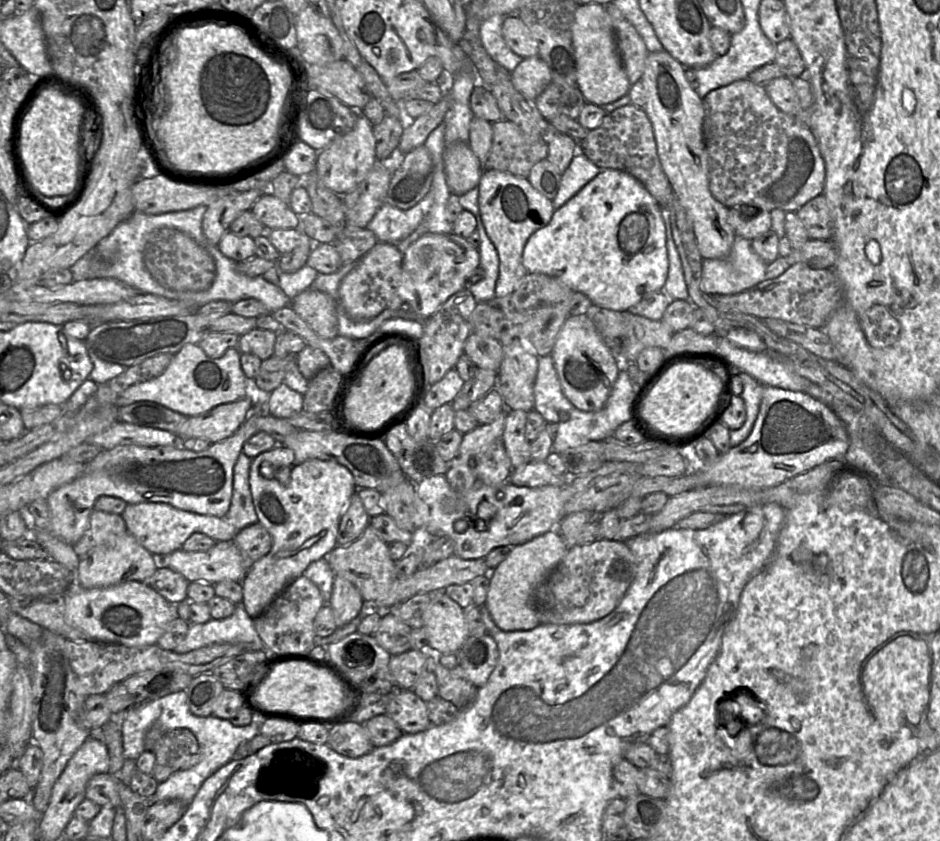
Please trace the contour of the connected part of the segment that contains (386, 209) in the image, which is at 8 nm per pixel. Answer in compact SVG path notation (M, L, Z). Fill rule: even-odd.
M384 202L366 228L375 234L378 242L398 243L412 234L420 226L422 221L423 212L421 210L420 202L408 210L400 210L391 204Z

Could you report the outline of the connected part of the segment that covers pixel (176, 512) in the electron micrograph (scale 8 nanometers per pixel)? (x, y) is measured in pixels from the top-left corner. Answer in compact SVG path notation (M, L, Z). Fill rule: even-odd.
M165 503L127 504L121 516L125 522L127 532L156 557L164 557L181 549L184 542L193 533L206 534L219 542L233 541L239 532L236 527L223 518L180 510Z

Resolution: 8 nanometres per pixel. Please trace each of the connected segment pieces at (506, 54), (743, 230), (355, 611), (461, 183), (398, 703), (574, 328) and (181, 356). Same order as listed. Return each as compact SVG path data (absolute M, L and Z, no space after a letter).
M494 15L481 22L480 39L489 56L507 72L512 73L524 58L515 54L503 38L502 26L506 17Z
M748 207L729 208L729 223L736 236L753 240L771 230L771 216L768 211Z
M335 575L328 604L332 608L337 627L342 627L360 614L364 599L354 584L340 575Z
M466 142L445 143L444 172L451 194L461 196L478 187L483 163Z
M397 689L390 694L386 715L403 733L415 734L426 730L431 725L426 703L412 689Z
M587 314L567 317L550 356L563 394L577 409L591 412L604 407L619 374L618 364Z
M186 344L173 355L169 366L161 375L131 385L118 394L116 405L120 408L138 401L152 401L186 417L194 417L204 414L218 405L245 398L252 394L252 382L245 376L241 368L240 355L238 348L232 347L227 349L220 358L212 358L198 344Z

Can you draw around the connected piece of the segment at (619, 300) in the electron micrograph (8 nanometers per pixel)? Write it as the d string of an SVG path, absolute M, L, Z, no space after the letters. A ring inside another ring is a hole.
M605 169L576 195L555 210L550 222L534 232L522 253L527 273L544 274L584 294L593 306L613 311L628 311L645 296L663 291L668 274L666 229L661 207L633 176Z

